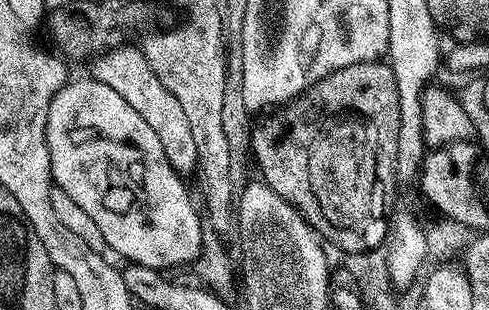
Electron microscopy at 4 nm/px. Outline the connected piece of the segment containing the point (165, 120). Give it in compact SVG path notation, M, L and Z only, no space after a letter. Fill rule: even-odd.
M129 45L115 46L92 59L91 76L96 82L107 84L107 88L115 88L115 92L119 92L119 96L123 96L123 100L127 100L127 104L131 104L131 108L135 108L135 112L139 112L139 116L151 124L151 129L155 131L155 136L159 136L159 144L163 144L167 160L176 174L192 175L197 168L198 149L186 113L175 96L163 86L163 81L152 71L143 50L136 45Z

